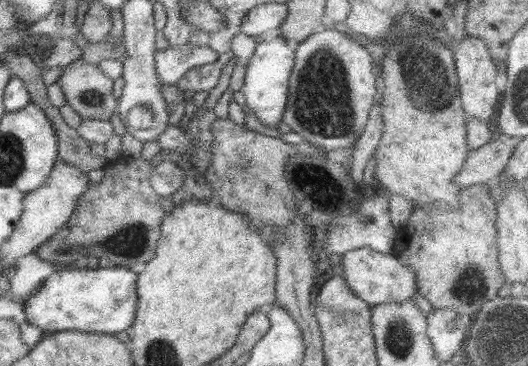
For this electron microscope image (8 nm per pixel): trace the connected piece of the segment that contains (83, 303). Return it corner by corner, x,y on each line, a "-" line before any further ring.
129,267
62,269
50,274
43,286
24,300
27,320
45,333
75,330
114,334
132,327
138,303
137,273

